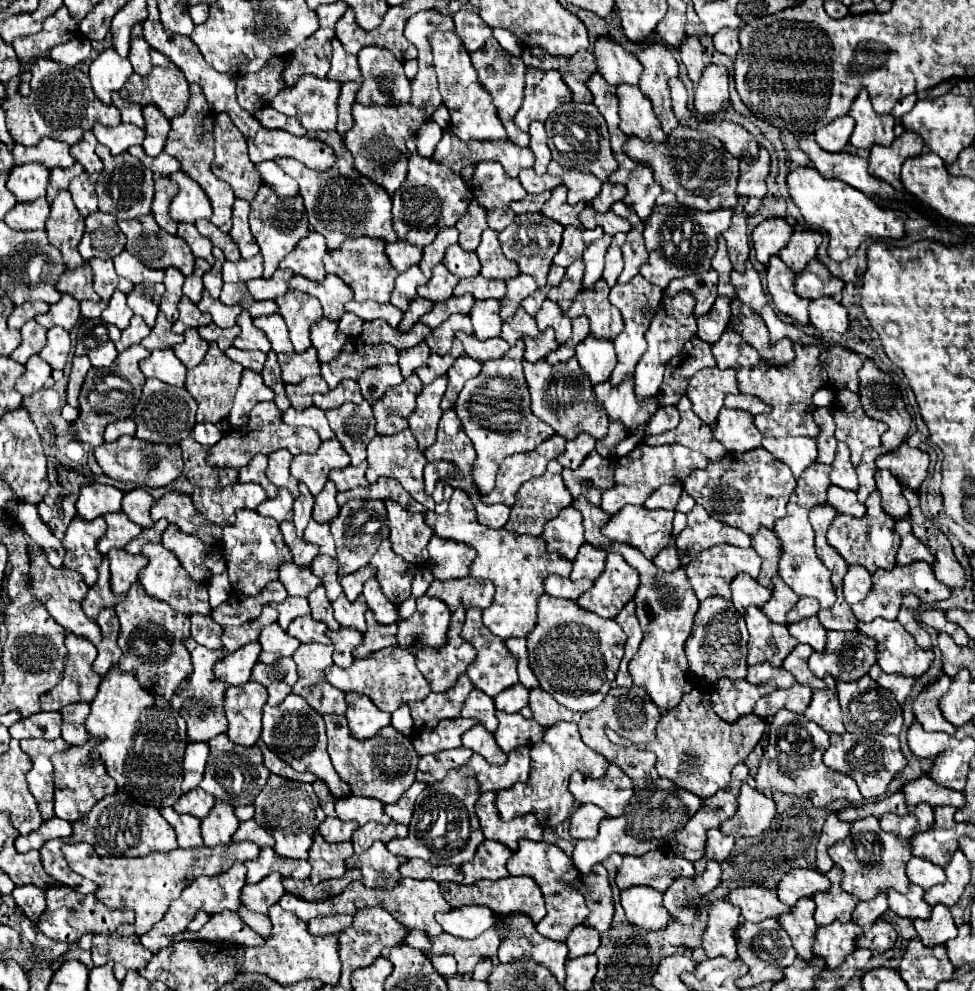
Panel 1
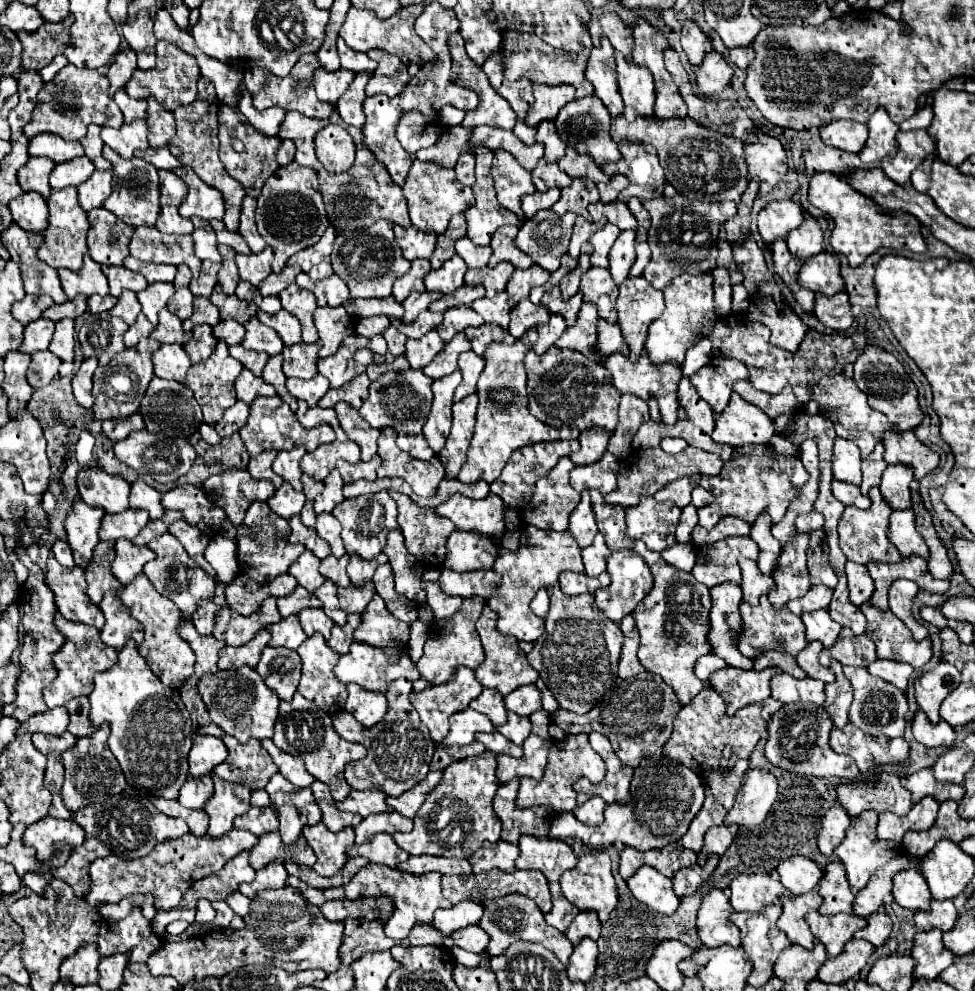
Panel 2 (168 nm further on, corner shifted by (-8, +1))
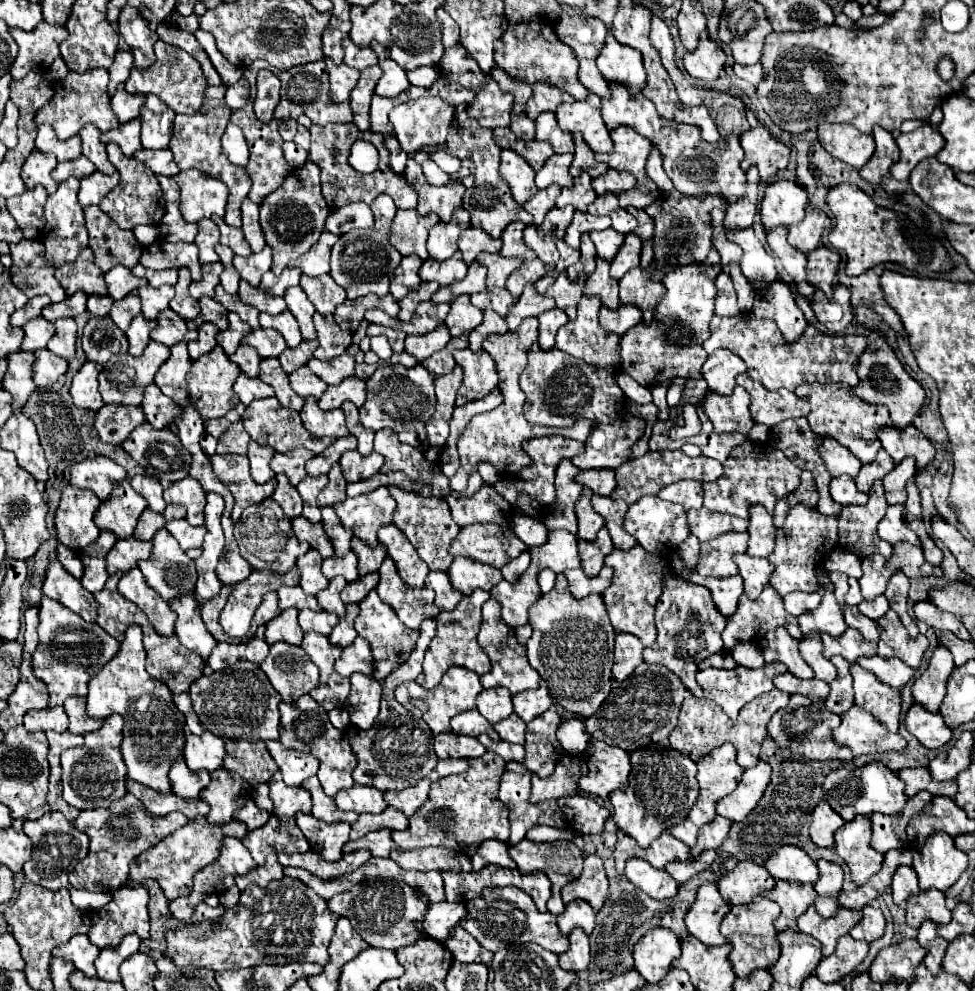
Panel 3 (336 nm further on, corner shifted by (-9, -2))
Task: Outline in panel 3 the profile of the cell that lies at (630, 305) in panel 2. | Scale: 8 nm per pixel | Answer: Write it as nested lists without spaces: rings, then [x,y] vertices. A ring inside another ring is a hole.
[[[635,268],[633,272],[627,272],[619,280],[619,300],[621,304],[633,304],[643,312],[643,324],[651,324],[653,312],[665,294],[665,286],[661,282],[649,280],[649,270],[641,272],[641,268]]]

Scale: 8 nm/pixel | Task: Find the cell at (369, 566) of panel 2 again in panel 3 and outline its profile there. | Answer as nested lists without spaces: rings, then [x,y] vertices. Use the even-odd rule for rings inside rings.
[[[357,538],[351,540],[351,550],[359,558],[359,576],[367,576],[371,572],[377,572],[381,562],[387,556],[383,544],[379,544],[377,548],[365,548],[365,544],[361,544],[361,540],[357,540]]]

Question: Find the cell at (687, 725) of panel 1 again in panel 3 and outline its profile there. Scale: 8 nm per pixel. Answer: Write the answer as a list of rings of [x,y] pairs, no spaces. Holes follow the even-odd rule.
[[[771,690],[765,696],[757,696],[757,700],[753,700],[753,704],[746,704],[738,715],[736,722],[729,720],[729,716],[721,710],[721,706],[717,706],[715,702],[709,702],[707,698],[695,698],[695,696],[687,696],[681,712],[679,712],[679,722],[673,728],[669,742],[671,748],[681,752],[685,758],[691,758],[693,762],[709,756],[709,752],[715,746],[721,746],[725,742],[731,742],[737,748],[737,762],[743,768],[755,766],[759,762],[759,748],[763,738],[767,736],[767,722],[769,718],[779,710],[785,708],[789,702],[789,694],[781,692],[781,690]]]

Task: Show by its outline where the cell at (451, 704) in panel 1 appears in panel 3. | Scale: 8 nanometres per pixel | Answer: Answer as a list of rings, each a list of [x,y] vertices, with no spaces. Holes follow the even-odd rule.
[[[453,666],[453,668],[449,668],[449,672],[445,672],[445,676],[437,688],[423,690],[423,686],[419,686],[417,682],[405,682],[397,688],[395,696],[403,706],[411,704],[411,700],[423,700],[427,704],[427,712],[423,712],[421,718],[427,722],[427,726],[431,728],[433,734],[447,734],[447,732],[451,732],[449,720],[459,712],[473,710],[475,698],[481,690],[483,690],[483,686],[481,686],[479,676],[475,672],[469,672],[467,668],[461,668],[461,666]]]

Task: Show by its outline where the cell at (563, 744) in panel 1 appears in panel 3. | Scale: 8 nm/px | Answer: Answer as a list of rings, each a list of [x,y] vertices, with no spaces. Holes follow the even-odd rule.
[[[565,754],[557,766],[555,772],[549,778],[539,778],[533,776],[531,782],[531,796],[529,800],[533,804],[539,804],[543,800],[559,800],[559,798],[569,798],[577,794],[577,780],[587,776],[587,764],[581,756],[569,756]]]

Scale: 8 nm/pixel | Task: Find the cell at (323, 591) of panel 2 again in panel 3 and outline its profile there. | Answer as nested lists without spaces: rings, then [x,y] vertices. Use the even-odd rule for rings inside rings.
[[[333,578],[333,580],[329,580],[329,586],[317,594],[317,602],[321,604],[321,608],[337,614],[339,618],[345,616],[345,604],[339,598],[339,592],[345,584],[347,584],[345,578]]]

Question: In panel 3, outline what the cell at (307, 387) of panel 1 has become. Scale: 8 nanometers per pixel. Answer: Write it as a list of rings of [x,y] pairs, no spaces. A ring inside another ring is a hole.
[[[305,366],[305,368],[299,368],[297,372],[293,372],[293,374],[289,376],[289,380],[291,380],[291,388],[293,388],[301,398],[313,396],[315,400],[319,400],[321,394],[325,392],[325,388],[327,388],[327,384],[325,384],[321,378],[317,378],[307,366]]]

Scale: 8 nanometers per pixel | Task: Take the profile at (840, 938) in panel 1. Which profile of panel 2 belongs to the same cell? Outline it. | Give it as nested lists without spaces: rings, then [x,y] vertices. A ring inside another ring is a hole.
[[[818,911],[808,913],[806,917],[808,927],[812,931],[812,935],[826,947],[830,957],[836,957],[844,951],[844,945],[852,939],[854,931],[866,927],[866,919],[864,917],[856,917],[856,915],[820,915]]]

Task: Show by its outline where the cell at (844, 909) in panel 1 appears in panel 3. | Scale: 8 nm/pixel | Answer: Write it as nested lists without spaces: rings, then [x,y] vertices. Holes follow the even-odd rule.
[[[817,860],[817,866],[819,866],[819,880],[815,884],[815,890],[819,894],[817,902],[815,902],[815,908],[817,912],[823,916],[823,918],[831,918],[837,914],[837,910],[841,908],[839,906],[839,894],[843,890],[843,868],[833,864],[833,862],[827,862],[827,860]]]

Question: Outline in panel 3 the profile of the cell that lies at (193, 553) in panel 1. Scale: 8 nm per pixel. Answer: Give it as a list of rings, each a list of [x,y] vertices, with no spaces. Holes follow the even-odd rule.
[[[171,520],[165,528],[177,538],[177,542],[179,542],[179,546],[183,550],[201,548],[203,538],[205,538],[205,532],[207,532],[205,526],[191,526],[185,520]]]

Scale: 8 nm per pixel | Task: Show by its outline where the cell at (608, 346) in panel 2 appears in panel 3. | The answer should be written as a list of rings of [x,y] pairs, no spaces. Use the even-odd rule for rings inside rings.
[[[631,304],[621,306],[617,312],[609,312],[605,306],[599,310],[599,324],[607,334],[623,336],[629,328],[637,326],[641,322],[641,312],[633,308]]]

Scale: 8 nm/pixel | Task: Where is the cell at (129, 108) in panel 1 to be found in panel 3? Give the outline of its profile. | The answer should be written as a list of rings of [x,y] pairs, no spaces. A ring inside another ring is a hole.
[[[121,84],[121,88],[117,88],[115,96],[111,98],[111,110],[115,112],[115,116],[119,118],[121,124],[137,118],[143,104],[145,104],[145,96],[129,96],[129,92],[125,92],[123,84]]]

